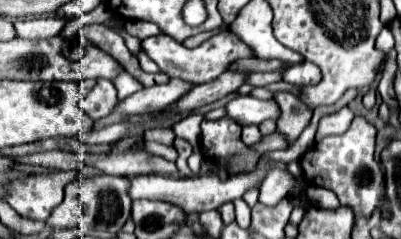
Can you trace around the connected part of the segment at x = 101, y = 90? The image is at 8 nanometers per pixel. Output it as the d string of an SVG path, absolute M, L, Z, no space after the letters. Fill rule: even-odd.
M100 78L96 86L80 100L80 108L94 120L108 116L116 104L118 104L116 88L112 80L104 80L104 78Z

